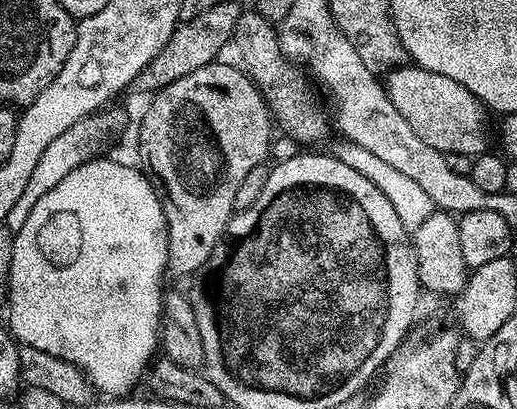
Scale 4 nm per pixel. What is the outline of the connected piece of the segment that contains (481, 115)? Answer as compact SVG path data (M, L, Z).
M413 63L391 68L386 75L384 84L388 99L392 99L392 107L404 115L408 127L412 127L412 131L416 131L416 136L424 139L428 147L436 147L436 151L445 154L459 153L473 158L487 152L488 110L479 97L468 91L468 87L456 83L456 79L448 79L448 75L436 75L436 71L421 69Z

